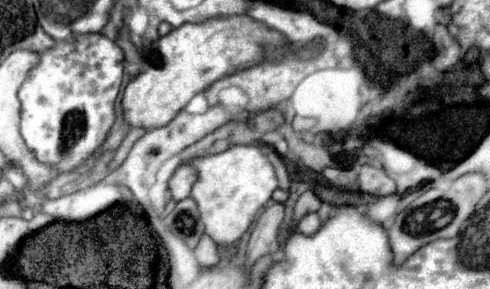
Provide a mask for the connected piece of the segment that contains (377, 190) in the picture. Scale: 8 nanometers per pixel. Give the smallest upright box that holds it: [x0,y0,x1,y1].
[358,164,396,196]

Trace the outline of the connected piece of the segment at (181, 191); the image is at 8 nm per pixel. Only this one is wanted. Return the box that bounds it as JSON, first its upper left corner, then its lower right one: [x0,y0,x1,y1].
[168,164,196,202]

